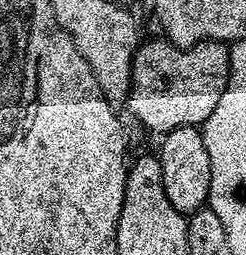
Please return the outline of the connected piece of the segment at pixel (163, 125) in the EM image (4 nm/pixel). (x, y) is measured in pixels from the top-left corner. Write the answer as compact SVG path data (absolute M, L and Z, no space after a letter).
M164 36L142 41L133 57L133 71L127 107L157 136L184 126L202 127L215 112L229 79L229 46L224 42L200 42L191 47L177 46Z

